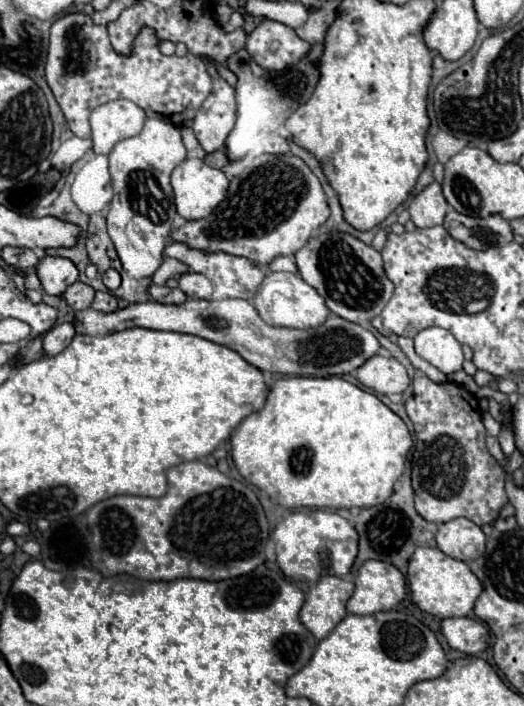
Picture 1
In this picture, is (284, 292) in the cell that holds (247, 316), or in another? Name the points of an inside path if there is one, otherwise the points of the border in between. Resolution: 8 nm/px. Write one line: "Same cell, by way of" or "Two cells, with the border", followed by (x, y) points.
Two cells, with the border (252, 302), (259, 317), (265, 323), (279, 327), (310, 329), (323, 324), (324, 320), (327, 320), (327, 317), (332, 314)

